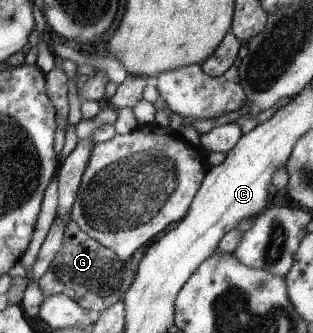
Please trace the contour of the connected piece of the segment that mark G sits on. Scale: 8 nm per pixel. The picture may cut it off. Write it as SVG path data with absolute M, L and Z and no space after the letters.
M70 219L64 228L62 246L54 260L50 262L50 268L42 274L38 286L43 296L61 293L84 309L98 312L123 298L124 294L120 293L120 287L124 279L124 268L125 263L112 250L90 238Z

